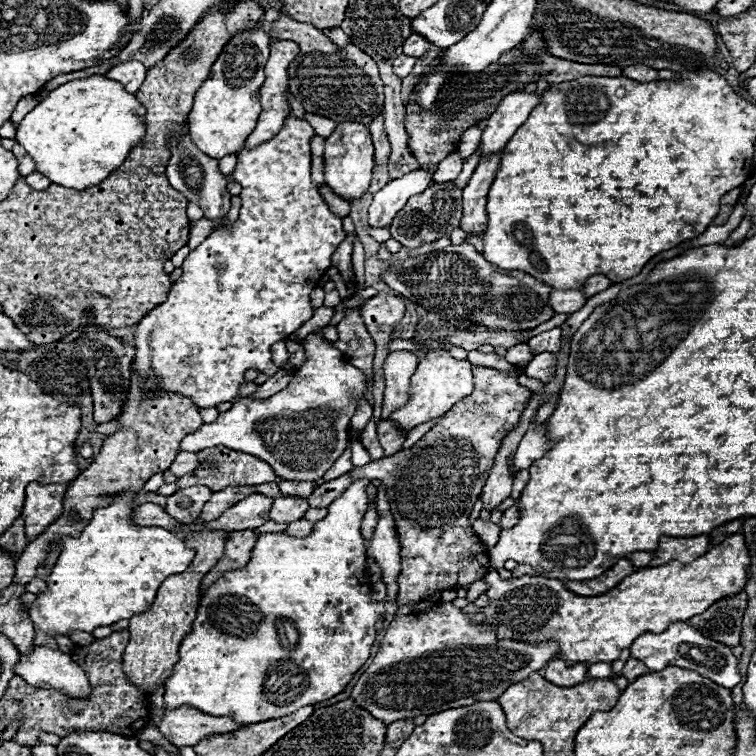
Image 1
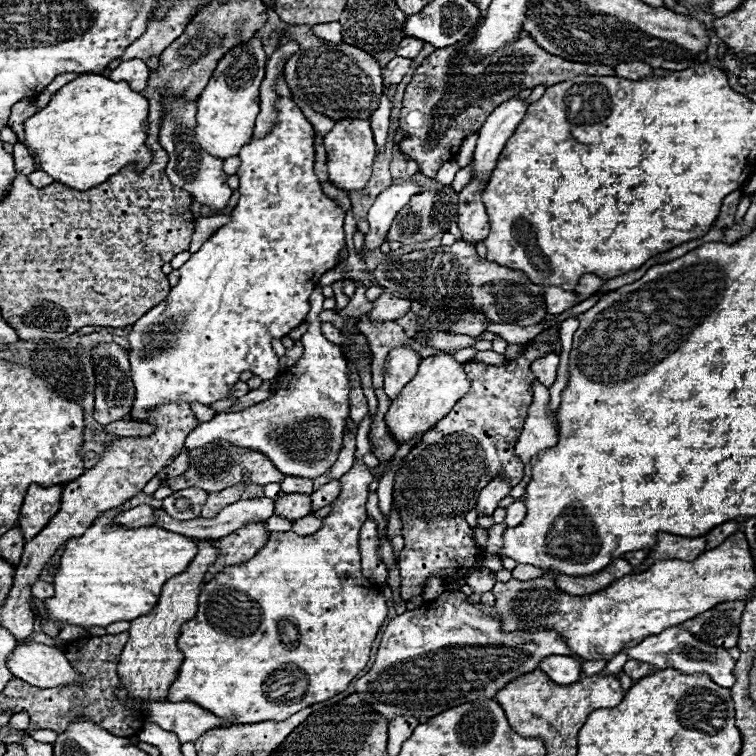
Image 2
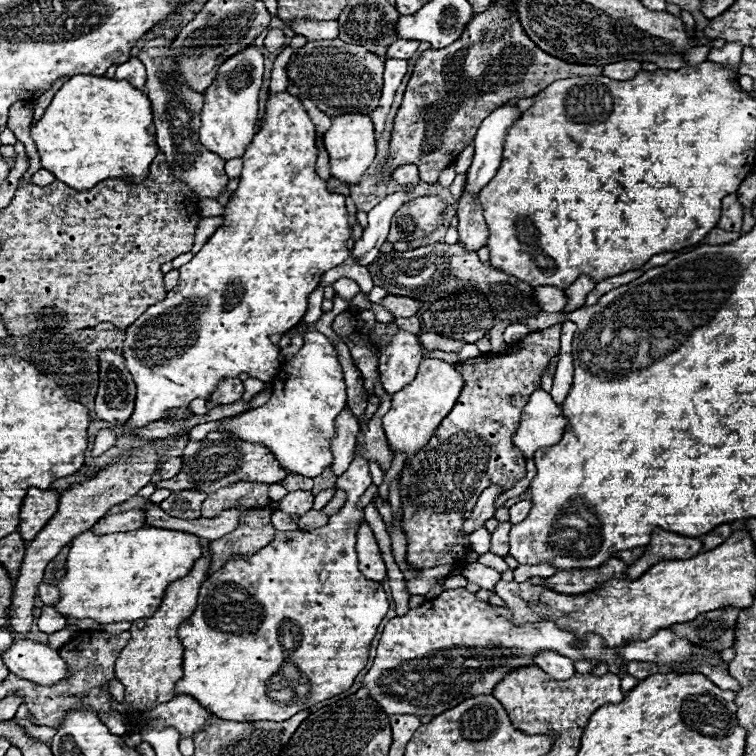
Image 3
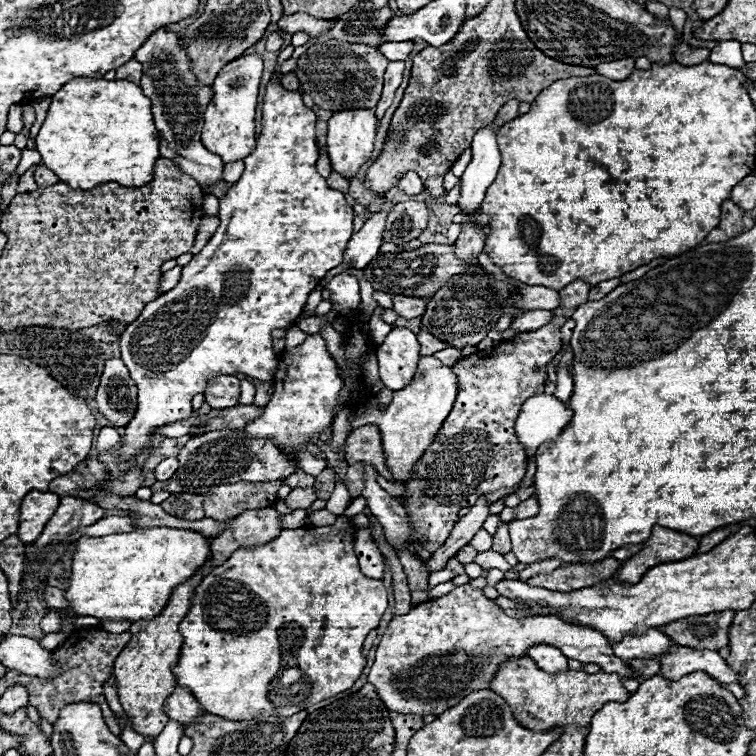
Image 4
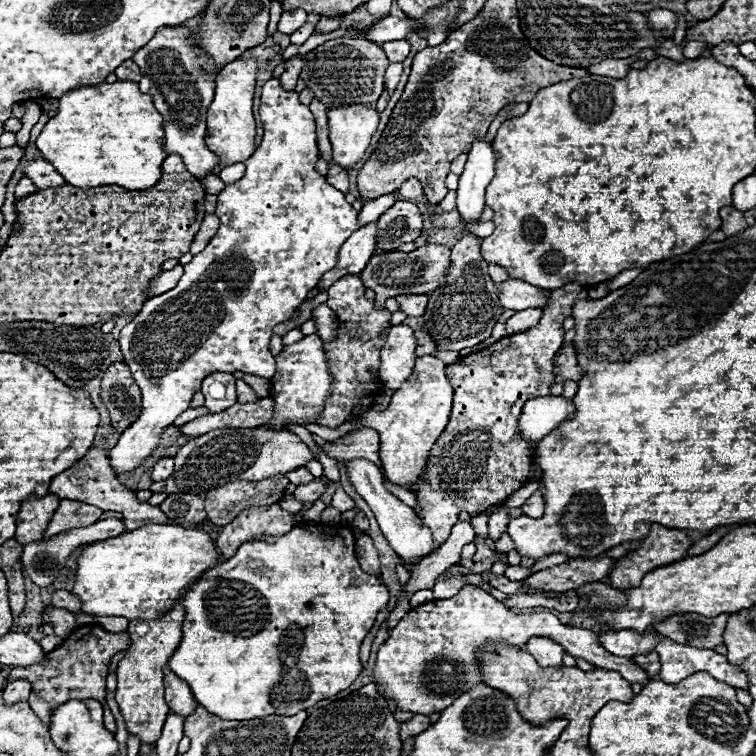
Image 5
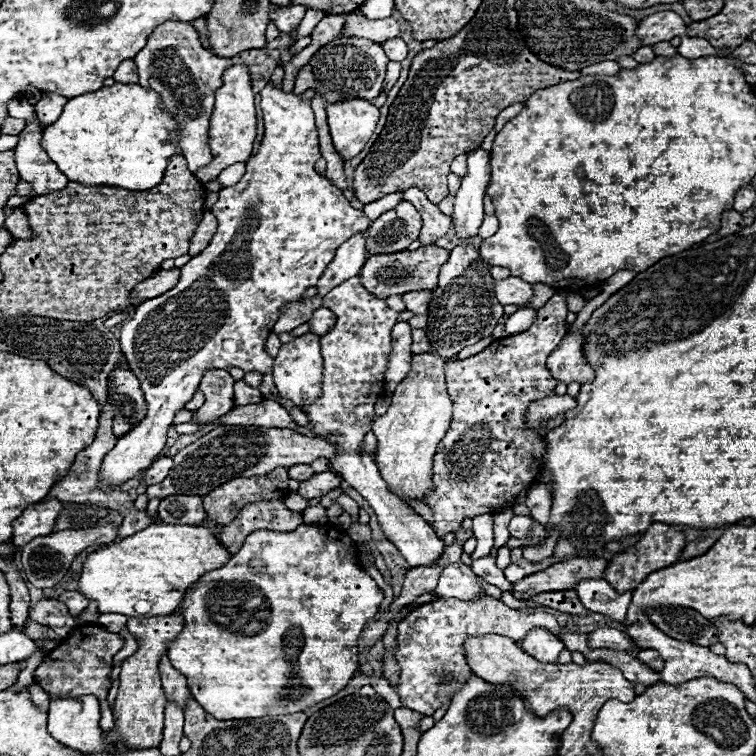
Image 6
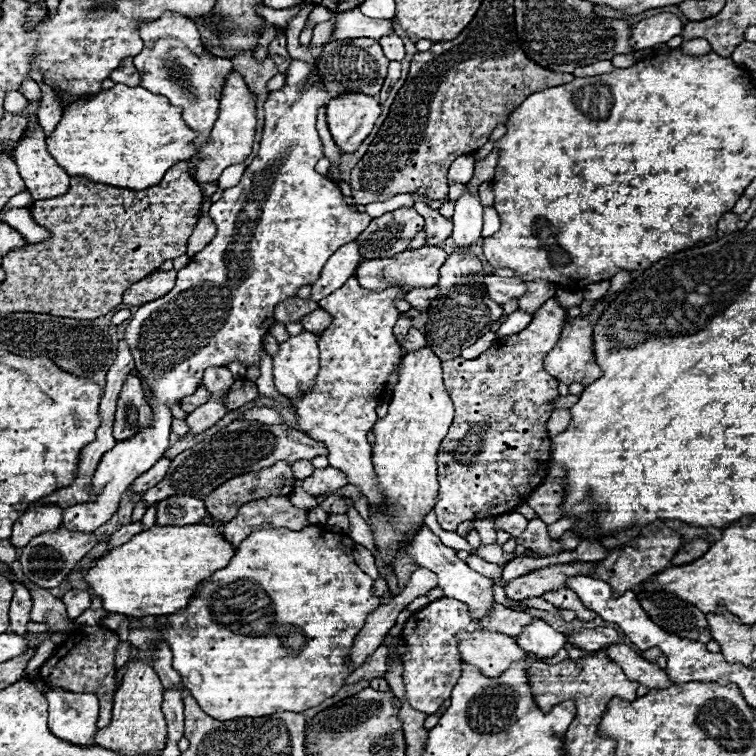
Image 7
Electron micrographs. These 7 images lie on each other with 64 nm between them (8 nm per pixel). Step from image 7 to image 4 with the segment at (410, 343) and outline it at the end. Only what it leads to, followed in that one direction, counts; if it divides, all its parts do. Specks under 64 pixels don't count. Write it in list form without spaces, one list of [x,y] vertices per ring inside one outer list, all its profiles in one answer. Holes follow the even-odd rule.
[[[418,332],[418,342],[420,342],[420,354],[422,356],[430,356],[430,354],[434,354],[434,352],[438,352],[438,350],[444,350],[444,348],[450,348],[448,344],[444,344],[442,340],[438,340],[434,334],[430,334],[430,332]]]

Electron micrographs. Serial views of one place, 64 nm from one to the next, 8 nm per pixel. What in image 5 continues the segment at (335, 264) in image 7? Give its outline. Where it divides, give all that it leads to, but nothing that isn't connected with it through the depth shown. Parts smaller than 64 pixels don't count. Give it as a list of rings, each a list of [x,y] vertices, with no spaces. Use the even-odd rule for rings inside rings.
[[[370,222],[362,228],[358,228],[350,236],[350,240],[346,240],[346,244],[342,244],[340,254],[338,254],[338,264],[330,272],[326,272],[326,276],[322,276],[318,288],[326,290],[326,288],[330,288],[330,284],[334,284],[338,278],[342,278],[346,274],[360,274],[362,268],[368,264],[368,260],[374,256],[376,232],[378,232],[376,222]]]

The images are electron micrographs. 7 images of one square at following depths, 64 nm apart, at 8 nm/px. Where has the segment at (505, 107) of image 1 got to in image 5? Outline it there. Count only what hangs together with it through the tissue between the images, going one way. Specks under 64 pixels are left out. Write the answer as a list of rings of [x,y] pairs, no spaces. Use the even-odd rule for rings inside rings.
[[[476,140],[472,144],[472,150],[468,152],[468,162],[464,172],[460,174],[460,186],[458,186],[458,198],[456,198],[456,210],[466,220],[480,218],[484,210],[484,190],[494,178],[496,172],[496,154],[492,148],[492,142]]]

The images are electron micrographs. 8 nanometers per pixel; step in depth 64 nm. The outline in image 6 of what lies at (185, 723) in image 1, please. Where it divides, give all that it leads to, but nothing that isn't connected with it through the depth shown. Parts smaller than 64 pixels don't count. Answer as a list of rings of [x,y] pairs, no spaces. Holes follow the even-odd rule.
[[[168,656],[162,658],[160,662],[160,676],[162,676],[162,686],[164,686],[164,694],[168,702],[178,704],[180,708],[186,708],[186,700],[190,700],[190,690],[186,684],[186,678],[176,672],[168,660]]]

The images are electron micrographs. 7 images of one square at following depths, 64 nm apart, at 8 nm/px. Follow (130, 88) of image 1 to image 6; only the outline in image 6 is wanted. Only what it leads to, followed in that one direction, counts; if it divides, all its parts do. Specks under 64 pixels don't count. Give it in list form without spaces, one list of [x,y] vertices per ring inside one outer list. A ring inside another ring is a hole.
[[[124,60],[124,62],[118,66],[118,70],[114,72],[114,80],[116,80],[116,82],[130,82],[130,84],[138,82],[138,72],[136,72],[134,60]]]

